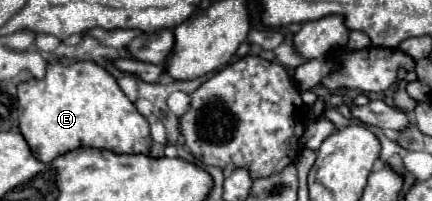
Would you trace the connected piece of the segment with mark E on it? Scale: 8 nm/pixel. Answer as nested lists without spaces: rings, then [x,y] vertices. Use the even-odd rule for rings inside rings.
[[[94,61],[70,65],[50,63],[44,79],[18,85],[18,123],[36,159],[44,163],[78,147],[98,147],[114,153],[148,153],[152,137],[148,121],[122,93],[116,79]]]

